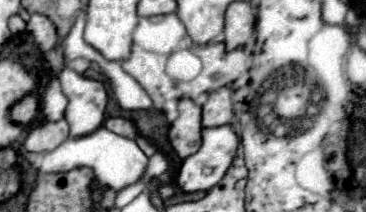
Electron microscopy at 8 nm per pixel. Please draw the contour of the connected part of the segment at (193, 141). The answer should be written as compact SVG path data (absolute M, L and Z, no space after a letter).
M182 98L178 102L178 112L180 112L178 118L170 124L168 140L180 158L188 158L200 148L200 142L202 142L200 140L200 132L202 132L200 106L196 106L188 98Z

